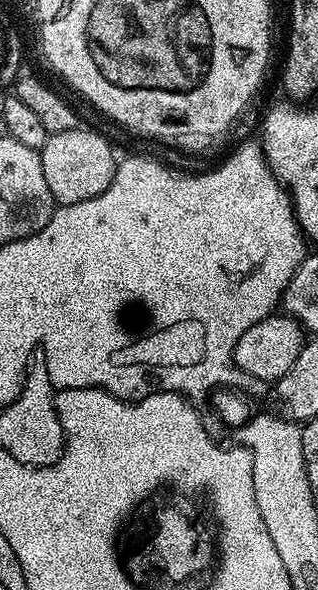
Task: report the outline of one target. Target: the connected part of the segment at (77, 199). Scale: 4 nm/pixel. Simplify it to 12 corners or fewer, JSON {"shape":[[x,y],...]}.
{"shape":[[96,131],[49,135],[40,151],[58,206],[100,196],[113,148]]}

